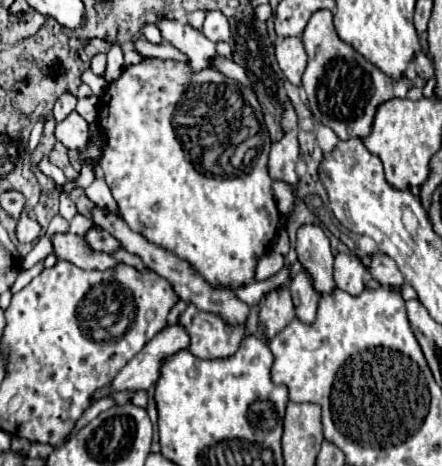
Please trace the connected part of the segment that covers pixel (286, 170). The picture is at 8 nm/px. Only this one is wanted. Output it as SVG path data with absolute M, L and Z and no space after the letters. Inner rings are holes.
M287 103L283 111L283 129L285 129L285 137L271 145L269 175L275 181L285 181L291 187L297 187L299 177L295 165L299 161L299 143L297 143L297 115L291 103Z

